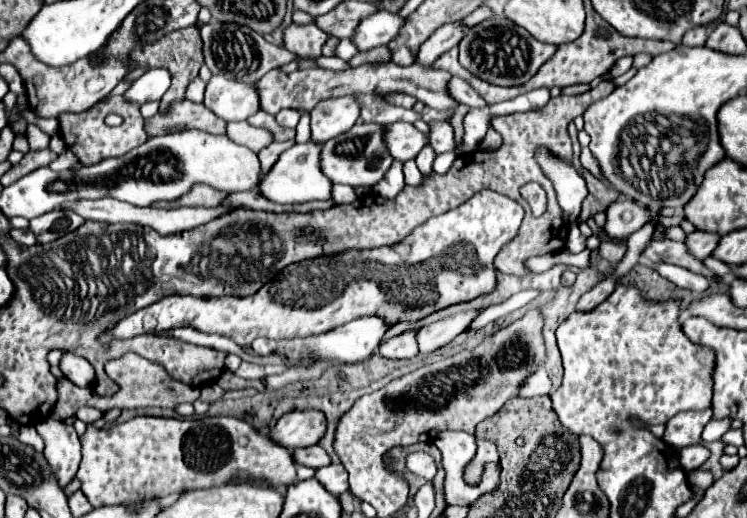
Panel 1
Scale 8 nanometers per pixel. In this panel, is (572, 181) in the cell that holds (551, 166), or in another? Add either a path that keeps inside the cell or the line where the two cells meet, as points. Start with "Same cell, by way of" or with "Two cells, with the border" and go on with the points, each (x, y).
Same cell, by way of (562, 177)

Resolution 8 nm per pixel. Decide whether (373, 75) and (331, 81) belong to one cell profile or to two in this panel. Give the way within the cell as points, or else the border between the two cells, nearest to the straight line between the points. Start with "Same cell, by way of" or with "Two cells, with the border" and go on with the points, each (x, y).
Same cell, by way of (352, 80)

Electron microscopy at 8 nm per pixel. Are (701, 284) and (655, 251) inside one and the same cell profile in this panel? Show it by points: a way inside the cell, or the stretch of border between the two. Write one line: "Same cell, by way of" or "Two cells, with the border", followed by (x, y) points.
Two cells, with the border (650, 264), (673, 264), (682, 268), (687, 268), (692, 272), (697, 272), (698, 274), (704, 275), (709, 280)

